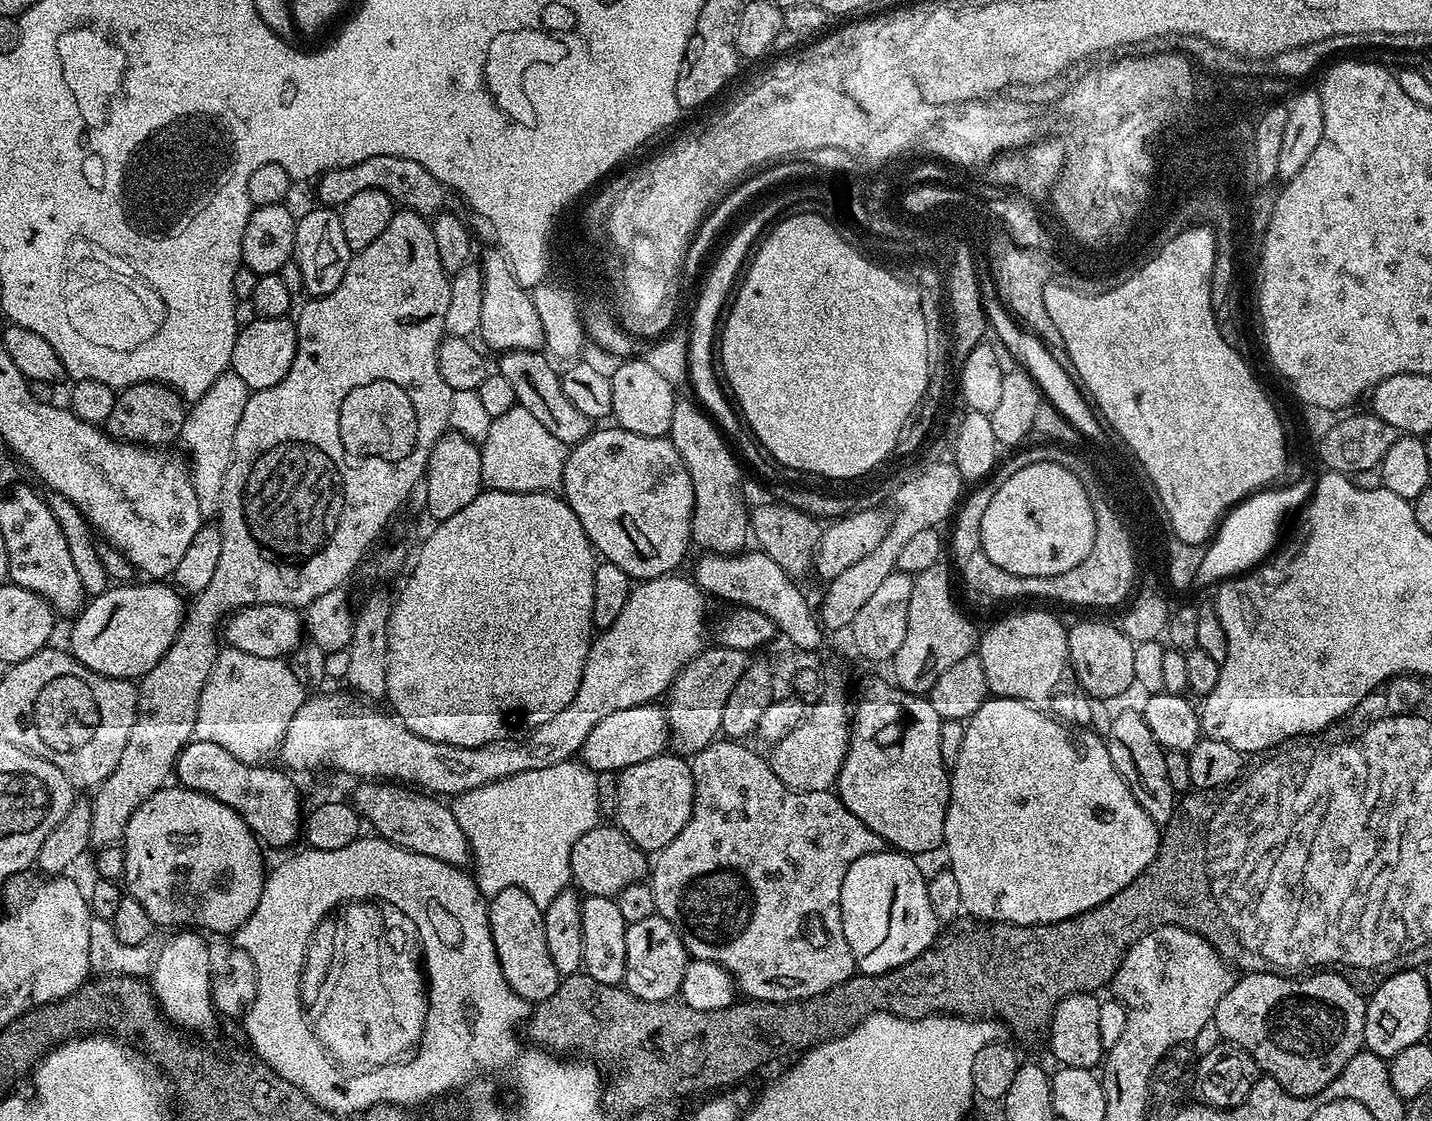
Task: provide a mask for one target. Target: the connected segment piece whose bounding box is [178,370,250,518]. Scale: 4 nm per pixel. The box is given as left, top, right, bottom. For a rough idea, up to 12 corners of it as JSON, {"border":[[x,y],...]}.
{"border":[[229,370],[187,409],[178,440],[201,517],[217,511],[249,395]]}

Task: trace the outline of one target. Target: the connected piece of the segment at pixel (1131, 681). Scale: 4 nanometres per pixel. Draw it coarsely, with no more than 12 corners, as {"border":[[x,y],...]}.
{"border":[[1115,623],[1068,628],[1076,678],[1097,701],[1135,685],[1136,645]]}

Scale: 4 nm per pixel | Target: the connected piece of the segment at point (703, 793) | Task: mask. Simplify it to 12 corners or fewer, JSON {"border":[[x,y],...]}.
{"border":[[749,745],[691,757],[659,916],[749,1000],[857,975],[842,882],[884,839]]}

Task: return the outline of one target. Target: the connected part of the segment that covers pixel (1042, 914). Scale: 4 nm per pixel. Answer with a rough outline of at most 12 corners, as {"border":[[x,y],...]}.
{"border":[[992,696],[950,770],[965,913],[1057,924],[1161,829],[1103,735]]}

